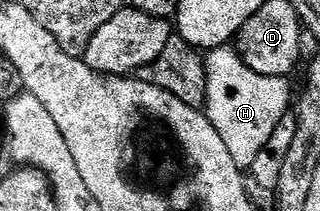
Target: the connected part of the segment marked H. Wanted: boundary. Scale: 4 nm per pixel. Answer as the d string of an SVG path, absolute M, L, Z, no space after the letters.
M234 46L216 47L206 56L207 65L207 120L221 133L225 149L241 169L249 169L264 149L278 122L289 112L293 103L291 87L284 77L265 77L253 73Z

